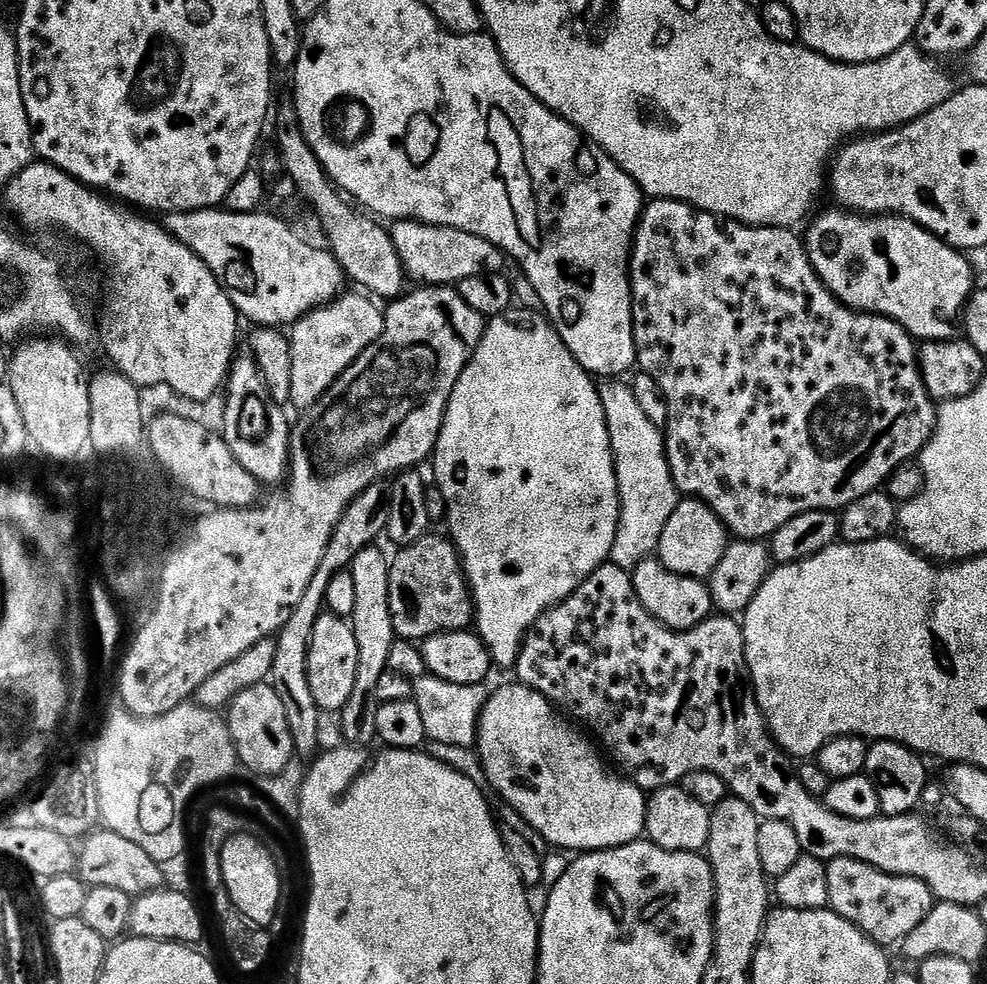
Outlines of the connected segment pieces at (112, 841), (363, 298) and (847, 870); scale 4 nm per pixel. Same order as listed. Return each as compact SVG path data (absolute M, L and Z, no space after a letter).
M93 830L83 837L81 844L84 845L78 848L78 875L80 881L89 888L110 886L135 898L144 892L165 887L160 862L150 858L137 843L122 838L121 834L109 830Z
M345 291L330 304L323 304L291 325L290 401L303 410L317 404L334 382L378 338L384 329L384 314L375 299L359 291Z
M838 857L827 861L830 894L828 908L837 912L846 922L858 926L881 948L891 949L891 944L903 945L904 940L917 926L922 926L930 914L934 897L930 886L913 876L895 876L878 870L861 860Z

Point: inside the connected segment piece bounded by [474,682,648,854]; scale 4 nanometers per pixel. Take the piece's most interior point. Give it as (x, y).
(538, 764)

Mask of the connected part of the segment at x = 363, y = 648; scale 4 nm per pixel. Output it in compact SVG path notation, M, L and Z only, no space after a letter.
M380 546L363 548L354 558L351 566L355 587L354 614L350 618L354 630L354 642L358 642L358 674L354 678L354 694L350 694L350 702L346 702L343 712L339 713L340 732L347 743L352 746L368 746L371 740L377 739L376 709L378 701L376 691L382 674L388 671L390 646L398 638L394 630L394 622L390 618L390 570L389 557L384 557Z

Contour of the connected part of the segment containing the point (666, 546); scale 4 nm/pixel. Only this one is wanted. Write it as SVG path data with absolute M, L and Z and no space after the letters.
M684 498L676 505L674 514L670 514L670 522L666 522L666 530L662 530L655 555L662 566L666 566L666 570L674 570L674 574L707 581L714 574L714 566L722 562L722 554L726 554L729 543L728 527L718 518L718 514L714 514L714 510L700 500Z

